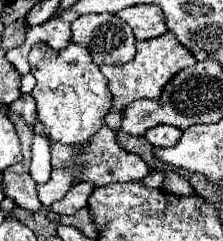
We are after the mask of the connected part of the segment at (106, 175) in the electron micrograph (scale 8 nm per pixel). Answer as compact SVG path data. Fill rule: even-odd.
M110 127L98 131L92 139L90 145L86 145L86 149L82 153L76 153L72 147L68 145L60 145L60 143L52 143L52 167L80 167L80 181L88 181L94 187L104 187L110 183L126 183L126 181L140 181L150 173L150 167L142 161L142 157L138 157L136 153L128 153L124 151L118 141L116 135L112 133Z

